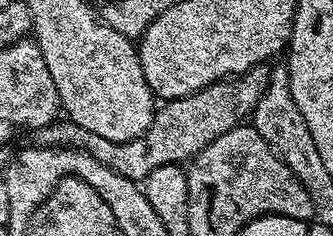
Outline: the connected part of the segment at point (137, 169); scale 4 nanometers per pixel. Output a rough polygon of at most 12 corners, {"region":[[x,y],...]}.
{"region":[[260,68],[165,101],[143,135],[112,141],[71,120],[45,147],[84,149],[141,183],[188,163],[253,116],[271,80]]}

